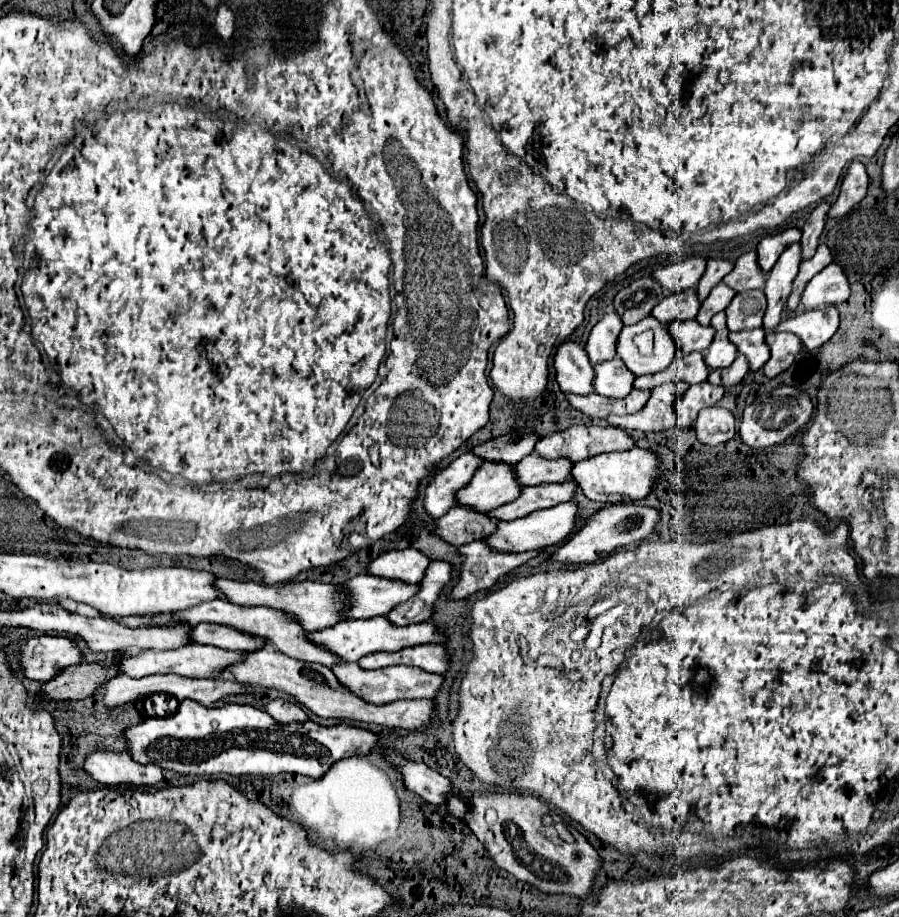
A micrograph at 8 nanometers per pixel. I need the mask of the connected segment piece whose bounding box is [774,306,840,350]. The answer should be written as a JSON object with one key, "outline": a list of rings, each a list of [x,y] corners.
{"outline":[[[824,306],[816,310],[806,310],[798,316],[782,320],[774,330],[796,334],[808,350],[820,348],[826,344],[838,330],[840,316],[834,306]]]}

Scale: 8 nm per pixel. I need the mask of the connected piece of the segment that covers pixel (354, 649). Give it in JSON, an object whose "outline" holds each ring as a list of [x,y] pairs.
{"outline":[[[376,616],[376,618],[368,618],[368,620],[338,622],[336,626],[308,632],[306,638],[312,644],[336,654],[342,662],[358,662],[362,656],[372,654],[372,652],[396,652],[396,650],[416,646],[416,644],[442,644],[442,640],[446,640],[446,636],[440,630],[436,630],[430,622],[400,628],[400,626],[392,626],[384,616]]]}

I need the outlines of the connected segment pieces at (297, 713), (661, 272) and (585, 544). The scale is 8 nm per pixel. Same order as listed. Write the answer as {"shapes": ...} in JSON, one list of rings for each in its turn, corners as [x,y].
{"shapes":[[[[274,698],[266,704],[266,712],[276,720],[276,722],[306,722],[308,716],[306,712],[298,706],[298,702],[292,700],[282,700],[282,698]]],[[[692,256],[686,258],[682,262],[670,264],[670,266],[662,266],[658,270],[652,272],[652,278],[670,294],[694,288],[700,280],[700,276],[704,274],[704,266],[706,260],[700,256]]],[[[632,502],[606,506],[600,512],[596,512],[594,516],[590,516],[580,530],[572,532],[572,536],[550,556],[550,560],[558,562],[558,564],[592,564],[592,562],[598,562],[598,560],[606,558],[610,552],[614,552],[616,548],[644,540],[654,530],[658,516],[660,514],[656,514],[656,510],[650,510],[646,506],[634,506]]]]}

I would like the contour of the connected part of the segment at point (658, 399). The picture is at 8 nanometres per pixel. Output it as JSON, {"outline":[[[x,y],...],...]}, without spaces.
{"outline":[[[664,384],[652,390],[648,404],[628,416],[608,416],[606,422],[610,426],[618,426],[620,430],[640,430],[640,432],[660,432],[676,426],[676,396],[686,390],[688,384]]]}

